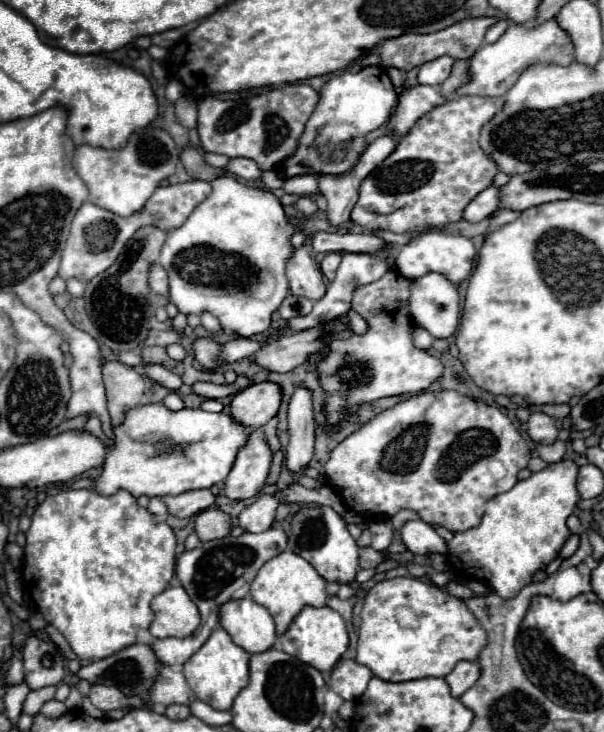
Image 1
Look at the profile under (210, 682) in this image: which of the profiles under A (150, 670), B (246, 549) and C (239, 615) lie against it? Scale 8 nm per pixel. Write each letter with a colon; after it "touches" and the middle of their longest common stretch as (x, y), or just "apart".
A: apart
B: touches (201, 645)
C: touches (233, 641)

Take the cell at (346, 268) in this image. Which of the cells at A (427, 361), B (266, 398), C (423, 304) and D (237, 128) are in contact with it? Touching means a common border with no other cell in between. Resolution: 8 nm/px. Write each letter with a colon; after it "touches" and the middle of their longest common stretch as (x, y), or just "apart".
A: touches (362, 286)
B: apart
C: apart
D: apart

